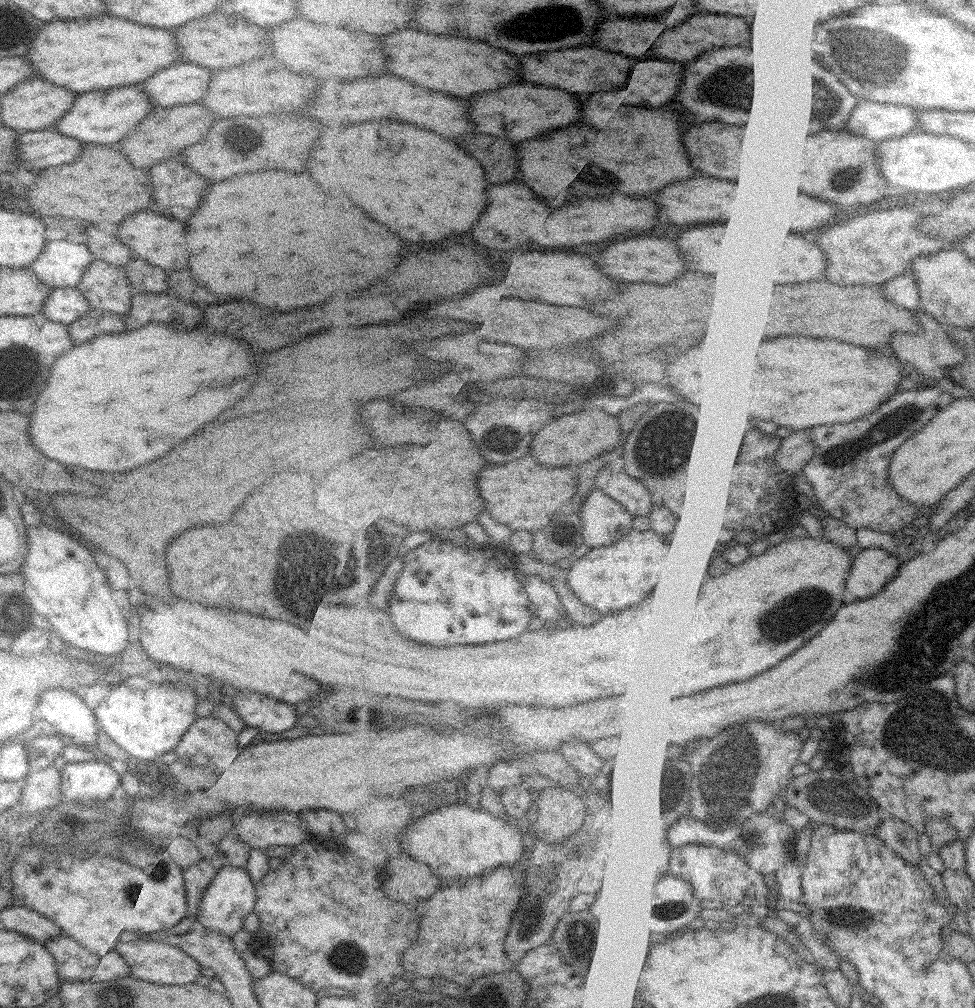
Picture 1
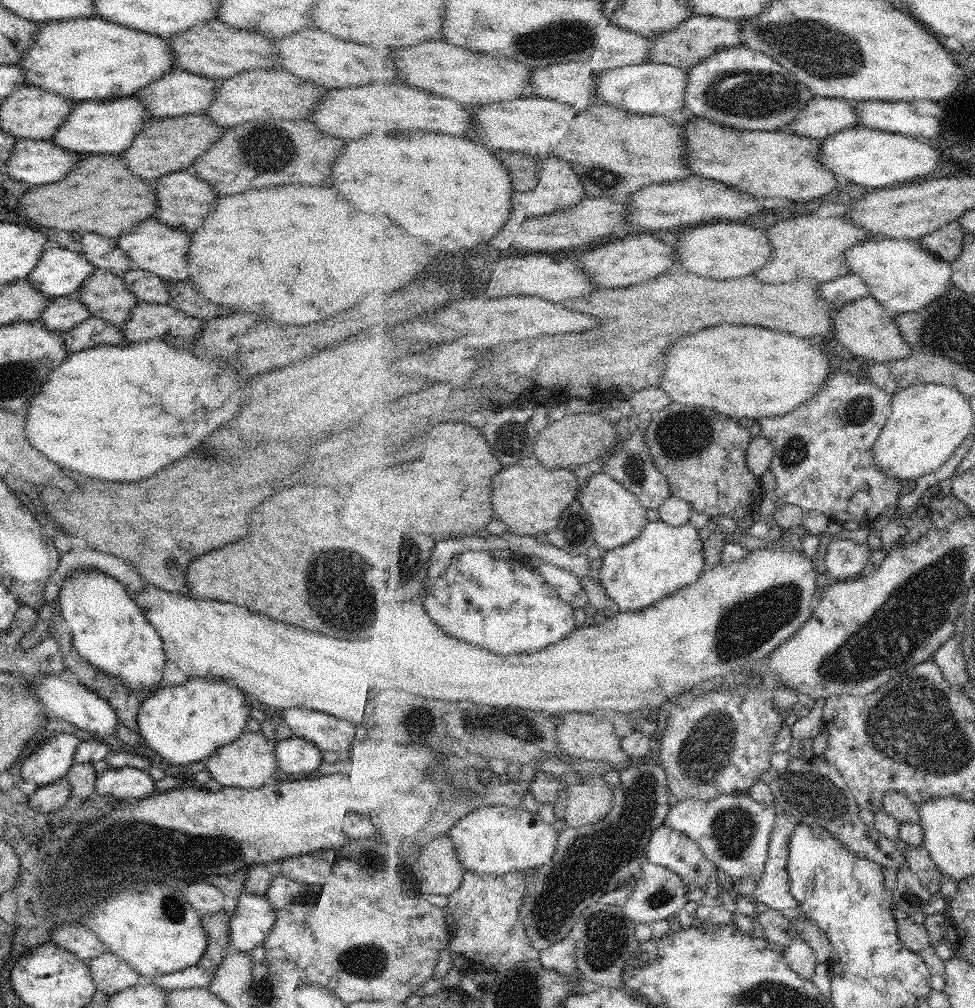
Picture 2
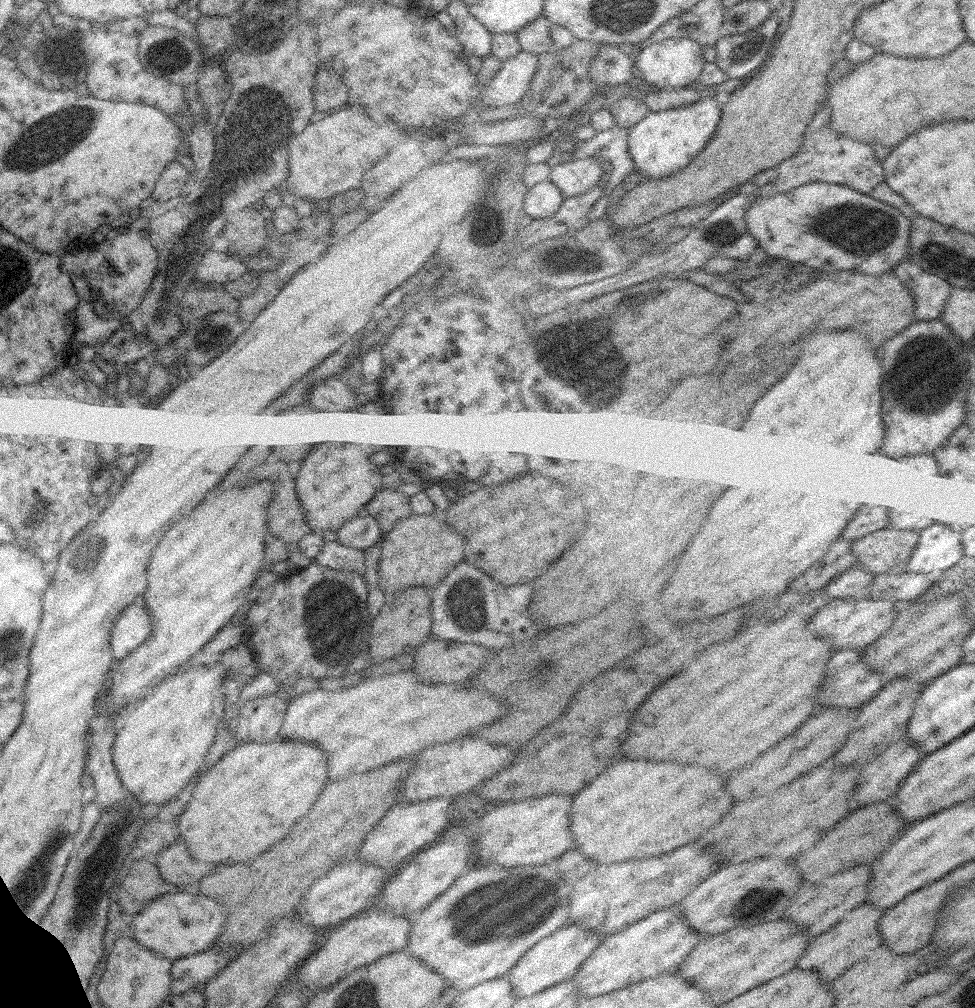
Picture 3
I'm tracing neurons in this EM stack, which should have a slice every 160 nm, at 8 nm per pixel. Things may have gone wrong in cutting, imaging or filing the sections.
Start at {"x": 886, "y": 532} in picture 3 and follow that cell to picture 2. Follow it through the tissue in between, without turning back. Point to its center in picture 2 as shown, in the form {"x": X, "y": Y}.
{"x": 104, "y": 293}

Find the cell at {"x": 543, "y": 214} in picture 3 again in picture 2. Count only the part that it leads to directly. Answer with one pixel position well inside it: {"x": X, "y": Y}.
{"x": 293, "y": 756}

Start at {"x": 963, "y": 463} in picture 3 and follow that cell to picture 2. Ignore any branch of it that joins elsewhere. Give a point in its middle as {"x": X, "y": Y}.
{"x": 2, "y": 305}

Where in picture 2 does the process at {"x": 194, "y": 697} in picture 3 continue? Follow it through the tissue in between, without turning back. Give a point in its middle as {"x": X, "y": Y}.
{"x": 930, "y": 422}

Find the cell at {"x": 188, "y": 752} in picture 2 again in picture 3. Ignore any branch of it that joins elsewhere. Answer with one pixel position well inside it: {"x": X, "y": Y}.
{"x": 663, "y": 142}

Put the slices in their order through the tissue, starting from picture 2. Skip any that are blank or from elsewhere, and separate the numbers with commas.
2, 1, 3

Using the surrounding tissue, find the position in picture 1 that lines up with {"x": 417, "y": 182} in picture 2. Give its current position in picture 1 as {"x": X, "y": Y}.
{"x": 371, "y": 171}

